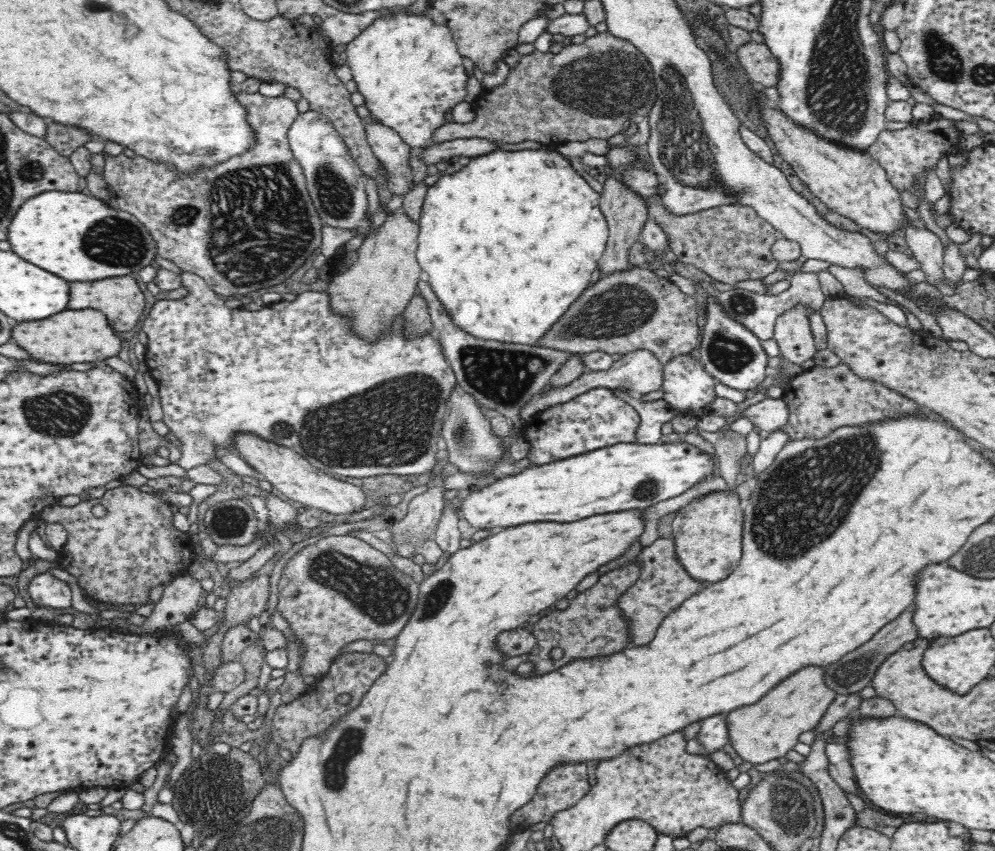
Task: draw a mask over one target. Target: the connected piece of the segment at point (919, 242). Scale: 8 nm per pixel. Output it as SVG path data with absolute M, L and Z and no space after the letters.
M906 227L905 242L918 262L920 269L927 274L927 283L939 290L939 295L952 296L958 294L958 290L934 282L936 278L942 278L942 263L944 262L945 246L940 241L938 234L928 230L927 227Z

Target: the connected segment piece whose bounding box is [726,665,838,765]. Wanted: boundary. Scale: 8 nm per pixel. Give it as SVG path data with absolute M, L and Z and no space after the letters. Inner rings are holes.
M808 665L784 678L751 705L730 711L727 716L730 740L738 756L752 764L780 760L798 744L802 732L814 729L838 694L826 683L826 666Z

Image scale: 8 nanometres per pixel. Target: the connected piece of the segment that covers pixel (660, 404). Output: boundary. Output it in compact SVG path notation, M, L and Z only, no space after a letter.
M614 390L614 393L631 405L640 416L639 424L635 430L635 442L660 443L663 436L660 432L662 424L668 422L674 415L678 415L678 410L670 408L670 405L662 398L654 402L643 402L635 394L626 394L617 390Z

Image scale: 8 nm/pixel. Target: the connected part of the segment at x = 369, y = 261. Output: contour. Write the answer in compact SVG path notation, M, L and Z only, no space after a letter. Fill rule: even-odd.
M404 207L388 213L384 223L368 235L358 248L358 256L352 266L328 283L332 297L332 309L352 317L352 331L360 337L373 340L385 331L393 318L405 311L408 301L417 291L422 269L415 252L419 221L404 213Z

